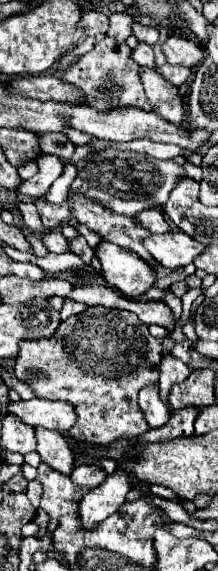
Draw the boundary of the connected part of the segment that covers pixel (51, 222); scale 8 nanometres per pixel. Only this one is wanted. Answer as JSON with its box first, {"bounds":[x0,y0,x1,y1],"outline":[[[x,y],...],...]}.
{"bounds":[34,198,72,232],"outline":[[[40,198],[40,200],[36,200],[34,204],[36,204],[38,214],[40,214],[42,222],[44,222],[44,228],[46,228],[48,232],[60,230],[60,228],[62,228],[64,224],[68,224],[70,218],[72,218],[70,200],[66,200],[66,202],[62,202],[62,204],[52,204],[52,202]]]}

